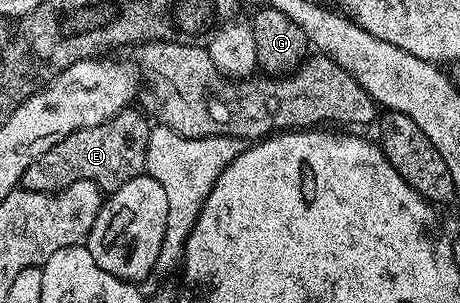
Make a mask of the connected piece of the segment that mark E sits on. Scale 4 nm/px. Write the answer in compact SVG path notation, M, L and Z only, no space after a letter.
M127 108L106 122L72 132L72 136L64 136L60 144L48 148L44 156L37 158L26 169L20 183L21 189L56 194L76 184L76 180L92 180L103 192L119 190L128 184L128 180L140 176L146 168L152 122L143 114L137 114L134 108Z

